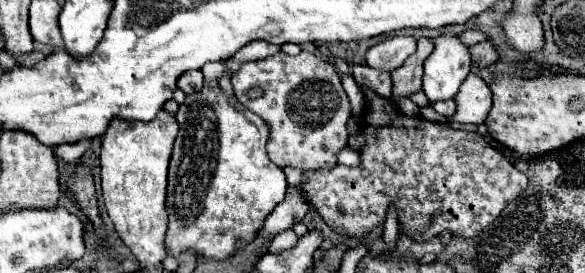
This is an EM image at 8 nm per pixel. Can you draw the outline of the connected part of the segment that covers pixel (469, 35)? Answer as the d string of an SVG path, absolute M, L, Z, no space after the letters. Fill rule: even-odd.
M468 30L468 32L460 34L460 40L464 40L464 44L468 44L468 46L474 46L478 42L484 42L486 38L488 36L484 32L480 32L480 30Z

